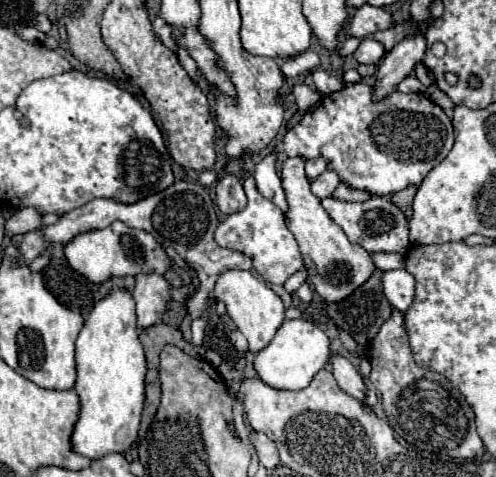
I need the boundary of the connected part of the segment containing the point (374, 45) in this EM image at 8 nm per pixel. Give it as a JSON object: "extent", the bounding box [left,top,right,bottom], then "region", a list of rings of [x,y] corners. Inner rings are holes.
{"extent":[354,38,384,64],"region":[[[364,38],[354,52],[354,58],[360,64],[378,64],[378,60],[382,56],[384,56],[384,46],[380,42],[376,42],[374,38]]]}

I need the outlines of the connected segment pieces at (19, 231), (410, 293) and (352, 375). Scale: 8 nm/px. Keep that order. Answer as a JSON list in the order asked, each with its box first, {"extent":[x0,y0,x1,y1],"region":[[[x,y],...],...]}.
[{"extent":[4,208,42,238],"region":[[[24,208],[24,210],[14,212],[10,218],[6,218],[4,226],[6,226],[6,236],[14,238],[14,236],[22,236],[26,232],[38,230],[42,226],[42,222],[40,222],[40,214],[34,208]]]},{"extent":[380,268,416,312],"region":[[[404,268],[388,270],[382,274],[380,282],[382,282],[384,296],[392,308],[396,308],[400,312],[410,308],[410,304],[414,300],[414,292],[416,292],[416,284],[414,284],[412,274],[408,274]]]},{"extent":[330,354,364,402],"region":[[[332,354],[330,356],[330,364],[332,364],[332,374],[338,382],[338,386],[348,392],[350,396],[354,396],[356,400],[364,402],[364,378],[358,374],[358,370],[352,366],[352,362],[340,354]]]}]

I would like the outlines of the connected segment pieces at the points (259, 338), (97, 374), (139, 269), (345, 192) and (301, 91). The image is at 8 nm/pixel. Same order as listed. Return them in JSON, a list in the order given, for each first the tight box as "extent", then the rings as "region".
[{"extent":[214,270,284,354],"region":[[[226,270],[224,274],[220,274],[214,288],[214,298],[226,304],[228,316],[232,318],[236,328],[248,338],[250,352],[254,354],[270,344],[276,330],[284,322],[284,304],[278,294],[248,270]]]},{"extent":[70,290,146,460],"region":[[[114,290],[94,306],[82,332],[76,338],[76,370],[78,370],[78,380],[74,390],[80,398],[80,416],[70,436],[72,450],[90,460],[104,458],[106,454],[112,452],[126,452],[138,436],[140,414],[144,404],[144,376],[146,376],[146,358],[142,344],[138,340],[134,300],[130,292]]]},{"extent":[64,222,172,284],"region":[[[112,222],[108,228],[78,234],[64,246],[64,254],[70,266],[86,276],[94,284],[104,284],[112,276],[136,276],[136,274],[166,274],[172,262],[162,244],[144,230],[134,230],[124,222]]]},{"extent":[332,184,370,202],"region":[[[340,184],[340,186],[334,190],[332,196],[338,198],[338,200],[344,200],[344,202],[364,202],[366,198],[370,198],[368,192],[364,192],[364,190],[354,190],[354,188],[346,186],[346,184]]]},{"extent":[294,82,320,112],"region":[[[298,82],[294,84],[294,96],[296,96],[296,102],[298,102],[298,110],[300,112],[310,112],[314,108],[318,108],[320,104],[320,94],[316,90],[310,90],[306,84]]]}]

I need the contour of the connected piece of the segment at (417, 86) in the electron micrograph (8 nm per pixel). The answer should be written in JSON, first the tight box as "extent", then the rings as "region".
{"extent":[396,74,426,90],"region":[[[408,74],[396,88],[398,90],[426,90],[426,86],[414,74]]]}

